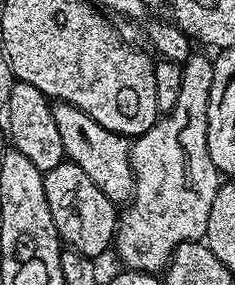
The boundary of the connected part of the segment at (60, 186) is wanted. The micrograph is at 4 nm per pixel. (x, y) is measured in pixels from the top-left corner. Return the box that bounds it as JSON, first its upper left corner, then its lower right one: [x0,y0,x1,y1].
[44,160,118,259]

